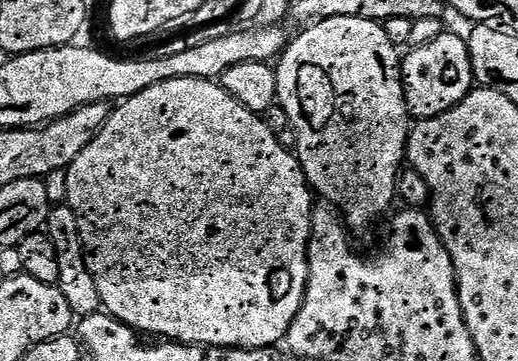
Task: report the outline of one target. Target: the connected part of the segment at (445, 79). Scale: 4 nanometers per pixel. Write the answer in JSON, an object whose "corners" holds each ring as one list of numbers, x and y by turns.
{"corners":[[444,33,423,47,413,48,402,65,402,81,406,89,406,105,415,120,431,119,463,103,476,87,474,65,470,60,467,40,458,35]]}

